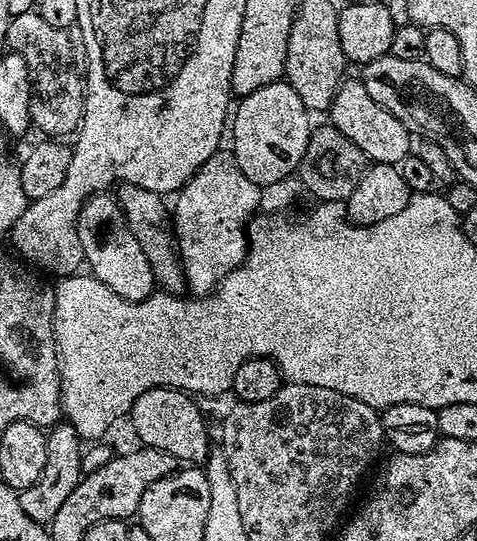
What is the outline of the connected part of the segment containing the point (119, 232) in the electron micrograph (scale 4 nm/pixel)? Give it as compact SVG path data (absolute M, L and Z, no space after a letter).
M111 192L95 193L82 207L78 219L78 239L82 243L87 272L106 283L110 291L118 291L118 295L131 301L141 301L157 292L158 286L150 261L146 259L140 242L127 225L123 207Z

